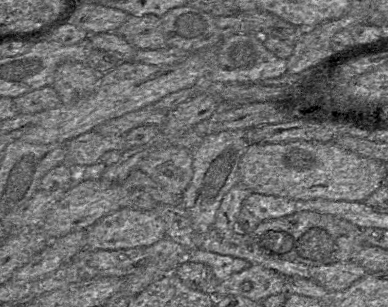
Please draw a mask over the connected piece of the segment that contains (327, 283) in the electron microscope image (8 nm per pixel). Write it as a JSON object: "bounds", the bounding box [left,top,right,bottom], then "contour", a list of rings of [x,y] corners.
{"bounds":[309,261,367,291],"contour":[[[354,261],[309,267],[310,279],[327,291],[349,288],[367,272]]]}

